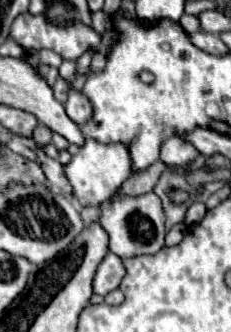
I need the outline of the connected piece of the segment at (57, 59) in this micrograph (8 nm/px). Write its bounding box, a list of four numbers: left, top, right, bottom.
[39,50,63,66]

